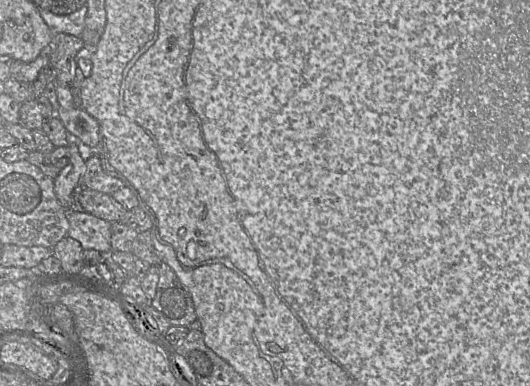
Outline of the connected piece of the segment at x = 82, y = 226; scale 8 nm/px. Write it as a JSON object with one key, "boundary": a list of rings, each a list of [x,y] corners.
{"boundary":[[[68,211],[68,235],[79,241],[84,250],[97,250],[103,255],[112,252],[111,222],[86,211]]]}

